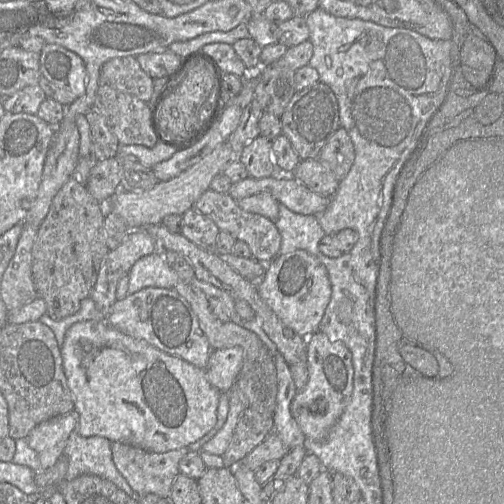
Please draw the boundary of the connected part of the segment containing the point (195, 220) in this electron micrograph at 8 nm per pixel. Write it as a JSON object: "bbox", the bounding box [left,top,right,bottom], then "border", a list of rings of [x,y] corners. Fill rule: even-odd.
{"bbox":[180,208,220,253],"border":[[[195,208],[183,214],[183,226],[180,233],[200,248],[216,253],[216,240],[220,230],[211,218],[201,214]]]}

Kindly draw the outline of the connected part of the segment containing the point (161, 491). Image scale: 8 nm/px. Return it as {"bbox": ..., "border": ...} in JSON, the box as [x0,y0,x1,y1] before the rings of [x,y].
{"bbox":[111,442,189,499],"border":[[[112,442],[111,452],[116,469],[134,492],[138,495],[155,494],[168,499],[173,482],[180,473],[179,461],[189,452],[189,449],[186,447],[164,453],[154,453],[133,445]]]}

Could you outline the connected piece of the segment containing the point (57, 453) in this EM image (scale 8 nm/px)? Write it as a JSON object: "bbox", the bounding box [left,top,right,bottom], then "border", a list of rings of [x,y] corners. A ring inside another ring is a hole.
{"bbox":[28,411,78,469],"border":[[[72,411],[41,422],[30,431],[28,444],[38,454],[42,469],[50,468],[63,455],[67,439],[77,424],[78,414]]]}

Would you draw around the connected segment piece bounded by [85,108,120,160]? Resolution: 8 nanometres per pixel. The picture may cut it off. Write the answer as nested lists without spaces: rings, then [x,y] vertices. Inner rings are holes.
[[[94,108],[90,109],[85,116],[90,126],[92,149],[96,159],[115,157],[120,144],[108,128],[104,117]]]

